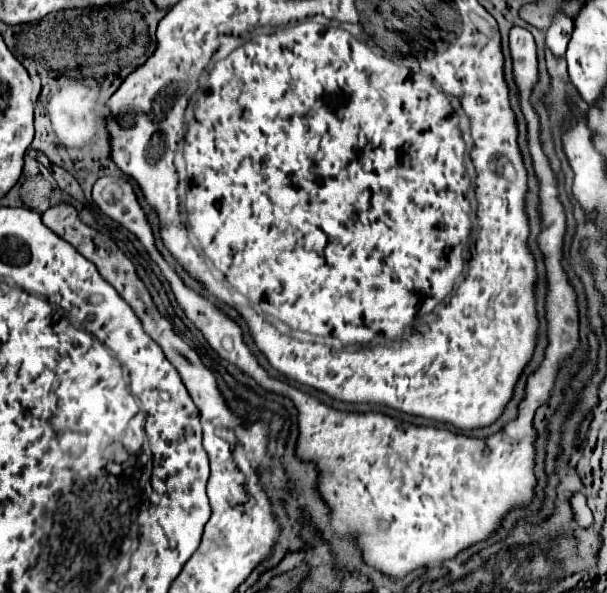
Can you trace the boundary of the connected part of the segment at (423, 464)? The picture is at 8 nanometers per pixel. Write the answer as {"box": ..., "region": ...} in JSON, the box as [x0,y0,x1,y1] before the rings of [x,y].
{"box":[92,27,578,577],"region":[[[514,27],[508,39],[512,55],[512,77],[518,87],[520,109],[528,127],[528,149],[532,155],[534,175],[538,179],[538,213],[542,231],[538,247],[546,261],[546,333],[548,347],[542,365],[528,375],[524,399],[518,405],[518,417],[508,421],[498,433],[478,439],[448,429],[428,425],[412,425],[394,417],[368,411],[336,411],[320,399],[280,381],[266,373],[258,363],[252,349],[244,343],[244,331],[238,323],[220,311],[212,301],[186,287],[174,267],[170,267],[156,251],[156,241],[146,219],[146,211],[136,201],[134,187],[124,177],[102,177],[92,189],[92,199],[102,213],[132,231],[146,247],[150,257],[160,265],[164,277],[170,281],[172,291],[184,309],[186,317],[204,333],[212,349],[226,361],[240,367],[254,377],[264,389],[290,397],[298,409],[300,439],[298,455],[314,459],[322,469],[320,493],[332,509],[332,529],[336,535],[358,533],[364,561],[388,577],[402,577],[416,567],[432,565],[434,561],[448,561],[462,549],[486,539],[494,533],[502,517],[512,509],[532,501],[532,487],[536,485],[534,469],[534,441],[536,429],[532,425],[536,409],[548,401],[558,373],[558,365],[578,347],[578,307],[576,293],[566,279],[560,265],[562,237],[566,231],[564,209],[558,201],[558,189],[548,159],[540,147],[540,119],[530,105],[530,93],[538,81],[536,45],[528,29]]]}

